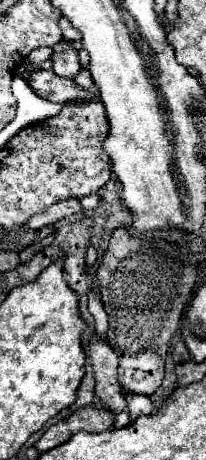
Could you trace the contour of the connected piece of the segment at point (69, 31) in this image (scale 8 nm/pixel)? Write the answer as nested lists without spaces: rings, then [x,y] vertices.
[[[62,16],[62,20],[60,20],[60,28],[62,28],[64,38],[68,38],[70,42],[76,42],[76,40],[80,40],[80,38],[82,38],[80,30],[76,30],[76,28],[68,22],[68,18],[64,18],[64,16]]]

